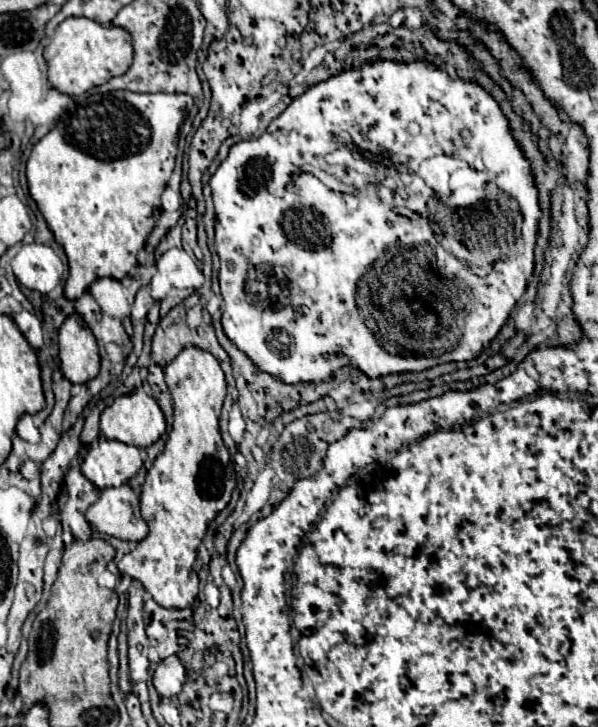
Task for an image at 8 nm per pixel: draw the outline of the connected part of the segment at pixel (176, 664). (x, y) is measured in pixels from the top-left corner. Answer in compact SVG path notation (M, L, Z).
M170 655L158 663L152 681L162 697L178 695L186 683L186 667L176 655Z

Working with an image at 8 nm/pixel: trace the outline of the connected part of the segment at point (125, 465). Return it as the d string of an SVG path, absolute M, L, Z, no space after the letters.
M100 435L90 447L82 463L82 473L98 489L120 487L142 467L138 447L130 447L122 441L112 441Z

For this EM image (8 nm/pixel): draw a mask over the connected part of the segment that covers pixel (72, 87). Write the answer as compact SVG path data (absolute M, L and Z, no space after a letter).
M70 17L56 27L54 37L44 49L44 59L48 63L48 79L54 89L72 97L82 95L130 69L134 59L132 35L116 25L100 25L94 19Z

